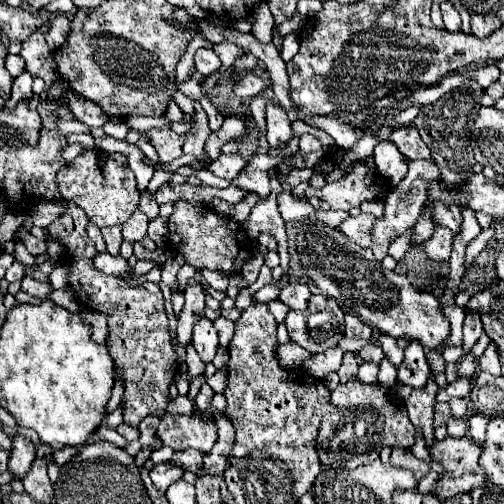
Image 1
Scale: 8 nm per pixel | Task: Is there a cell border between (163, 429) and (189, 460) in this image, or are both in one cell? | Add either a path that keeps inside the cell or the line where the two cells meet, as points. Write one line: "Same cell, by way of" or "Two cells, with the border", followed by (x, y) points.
Two cells, with the border (175, 451), (198, 449), (202, 452), (205, 452), (207, 455)

